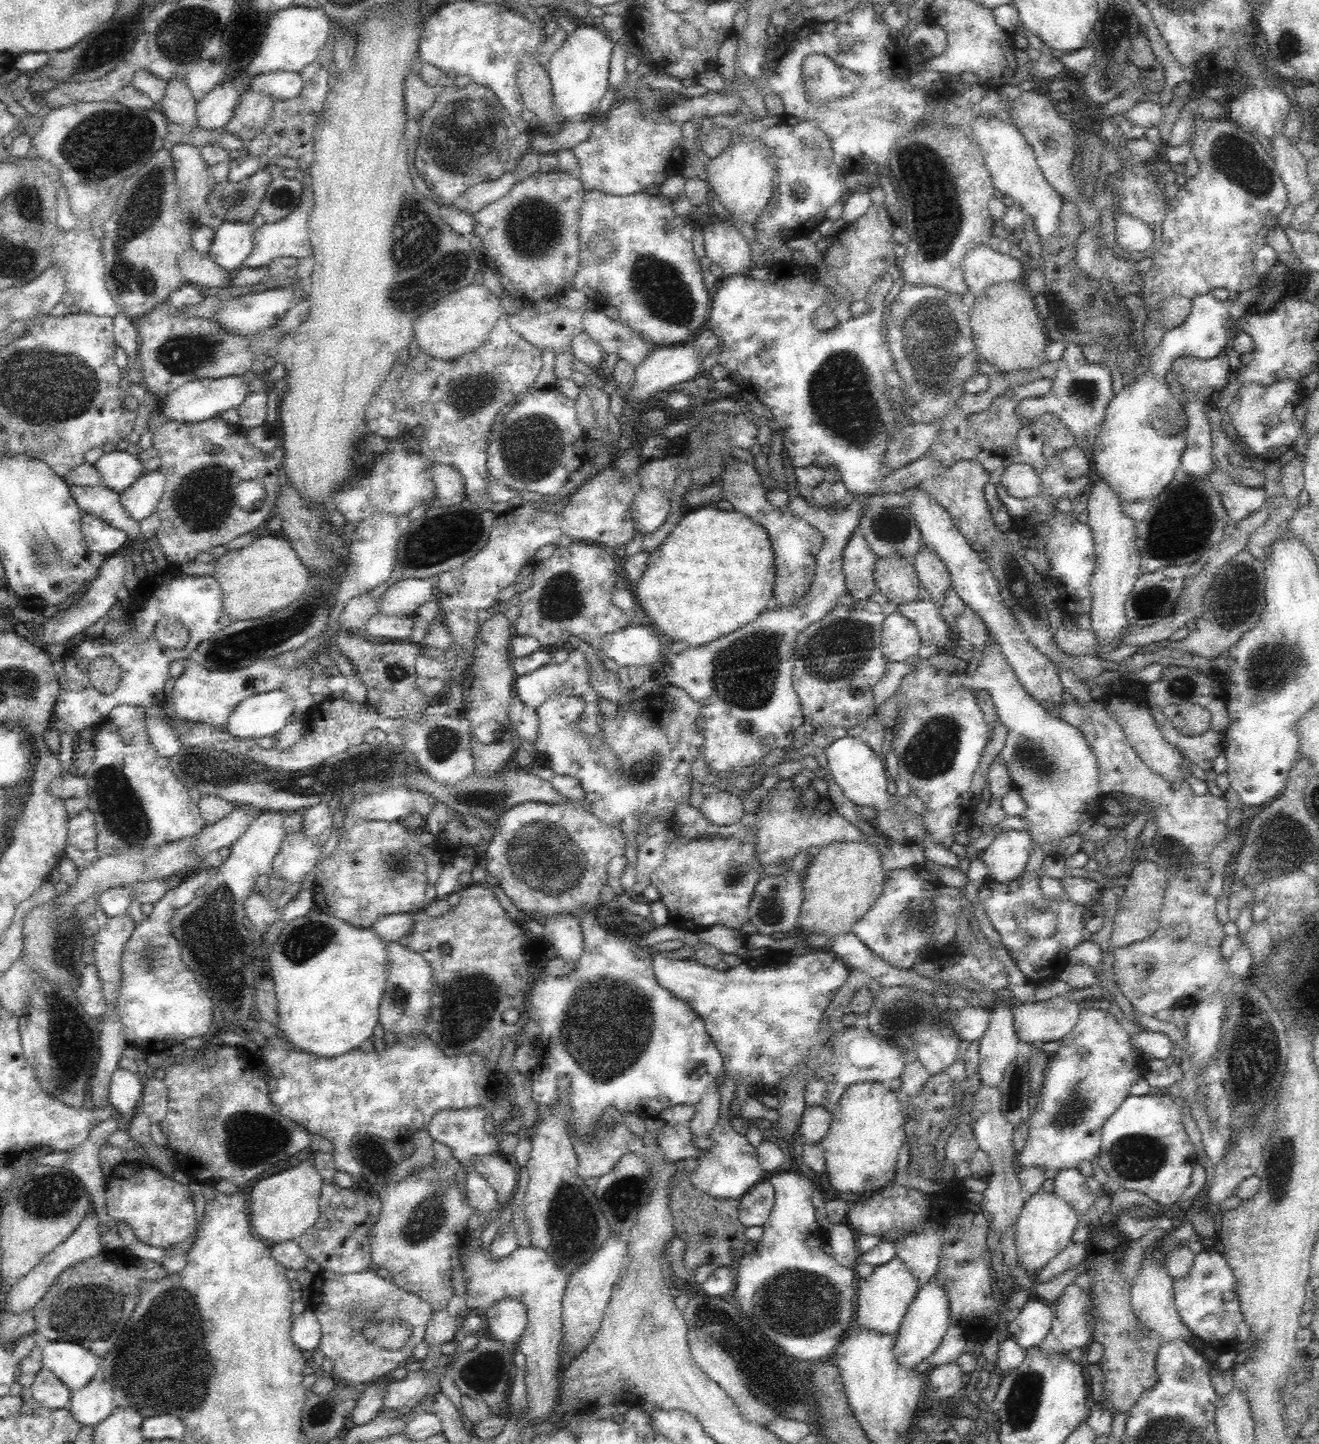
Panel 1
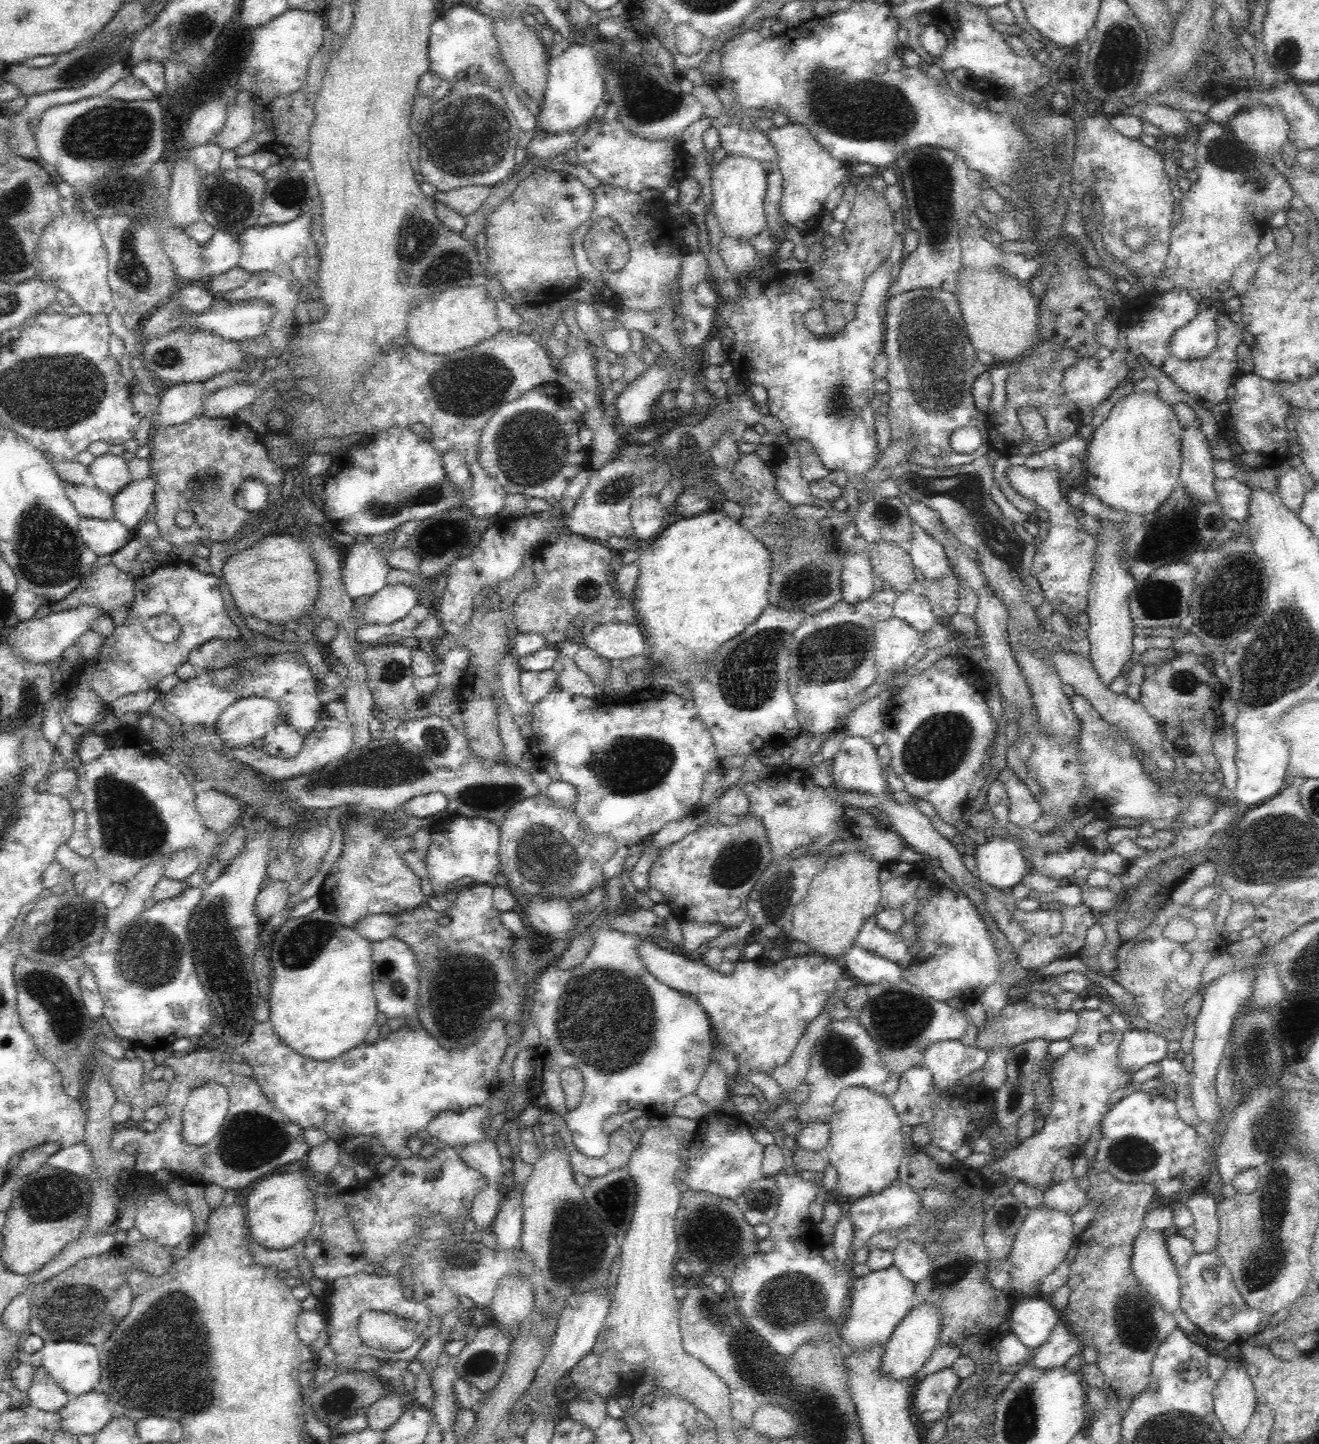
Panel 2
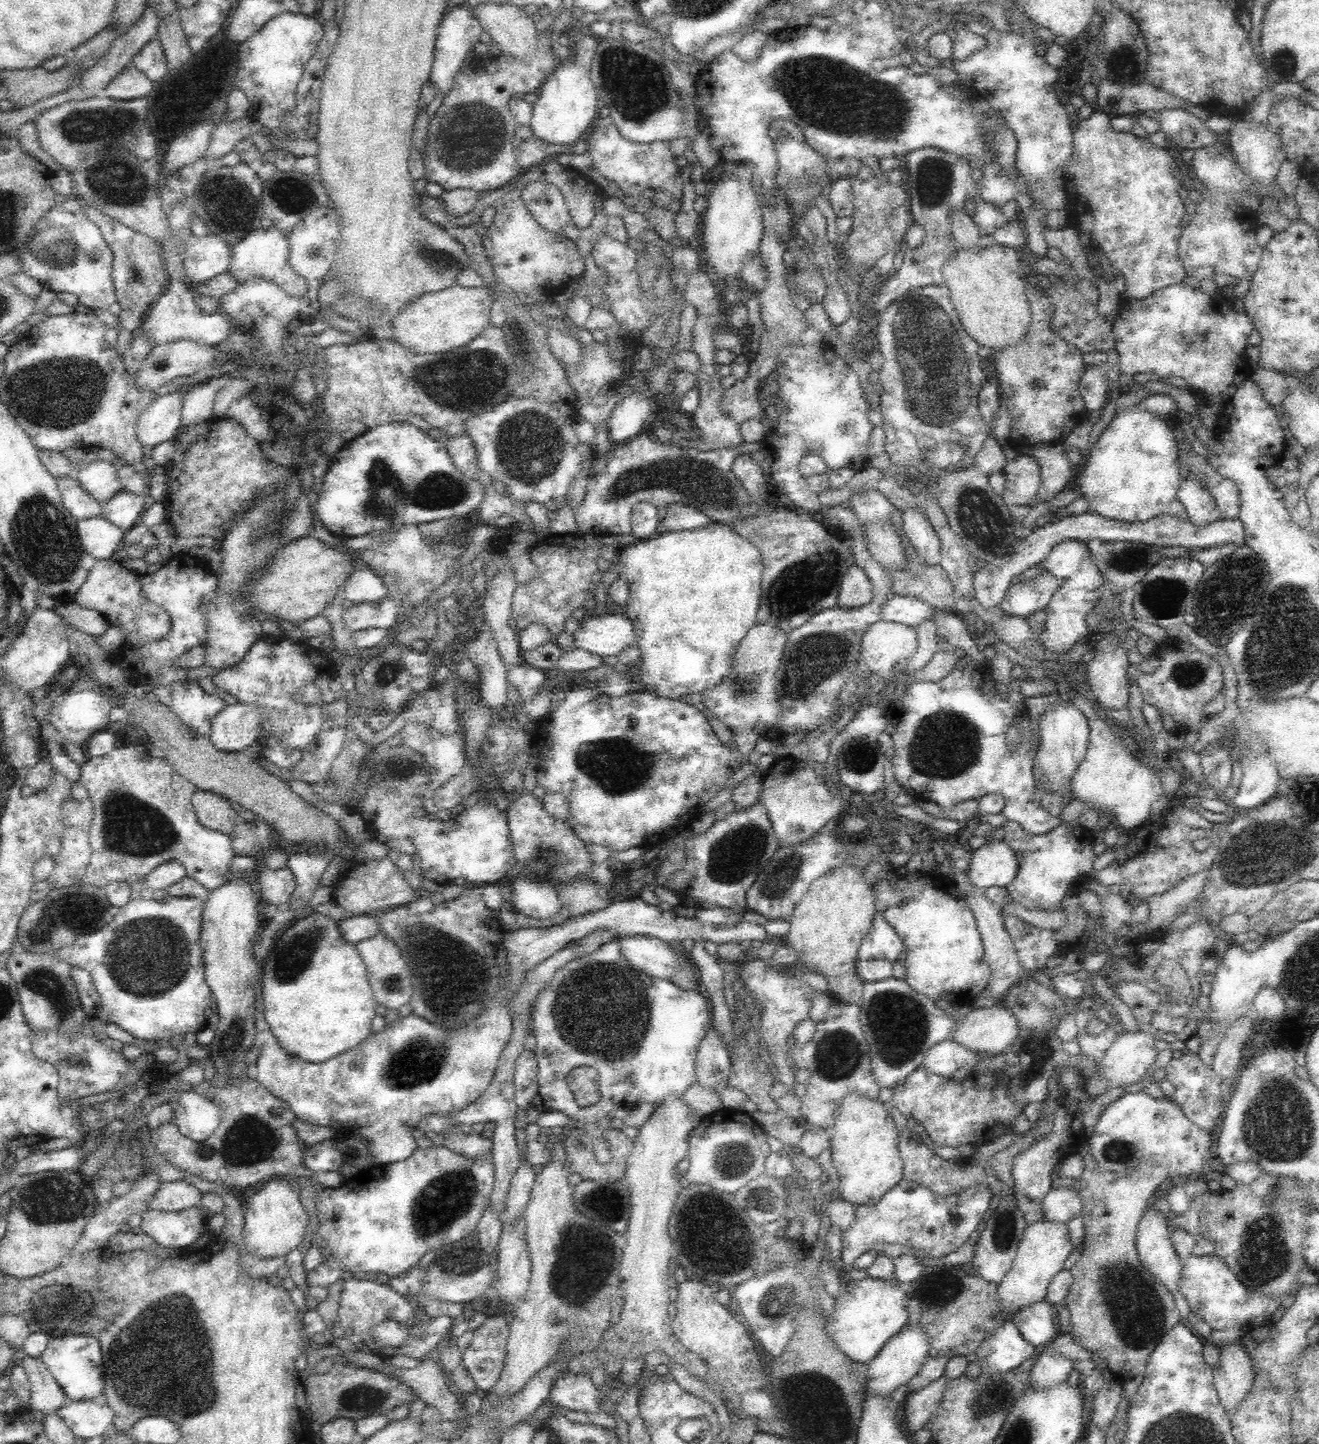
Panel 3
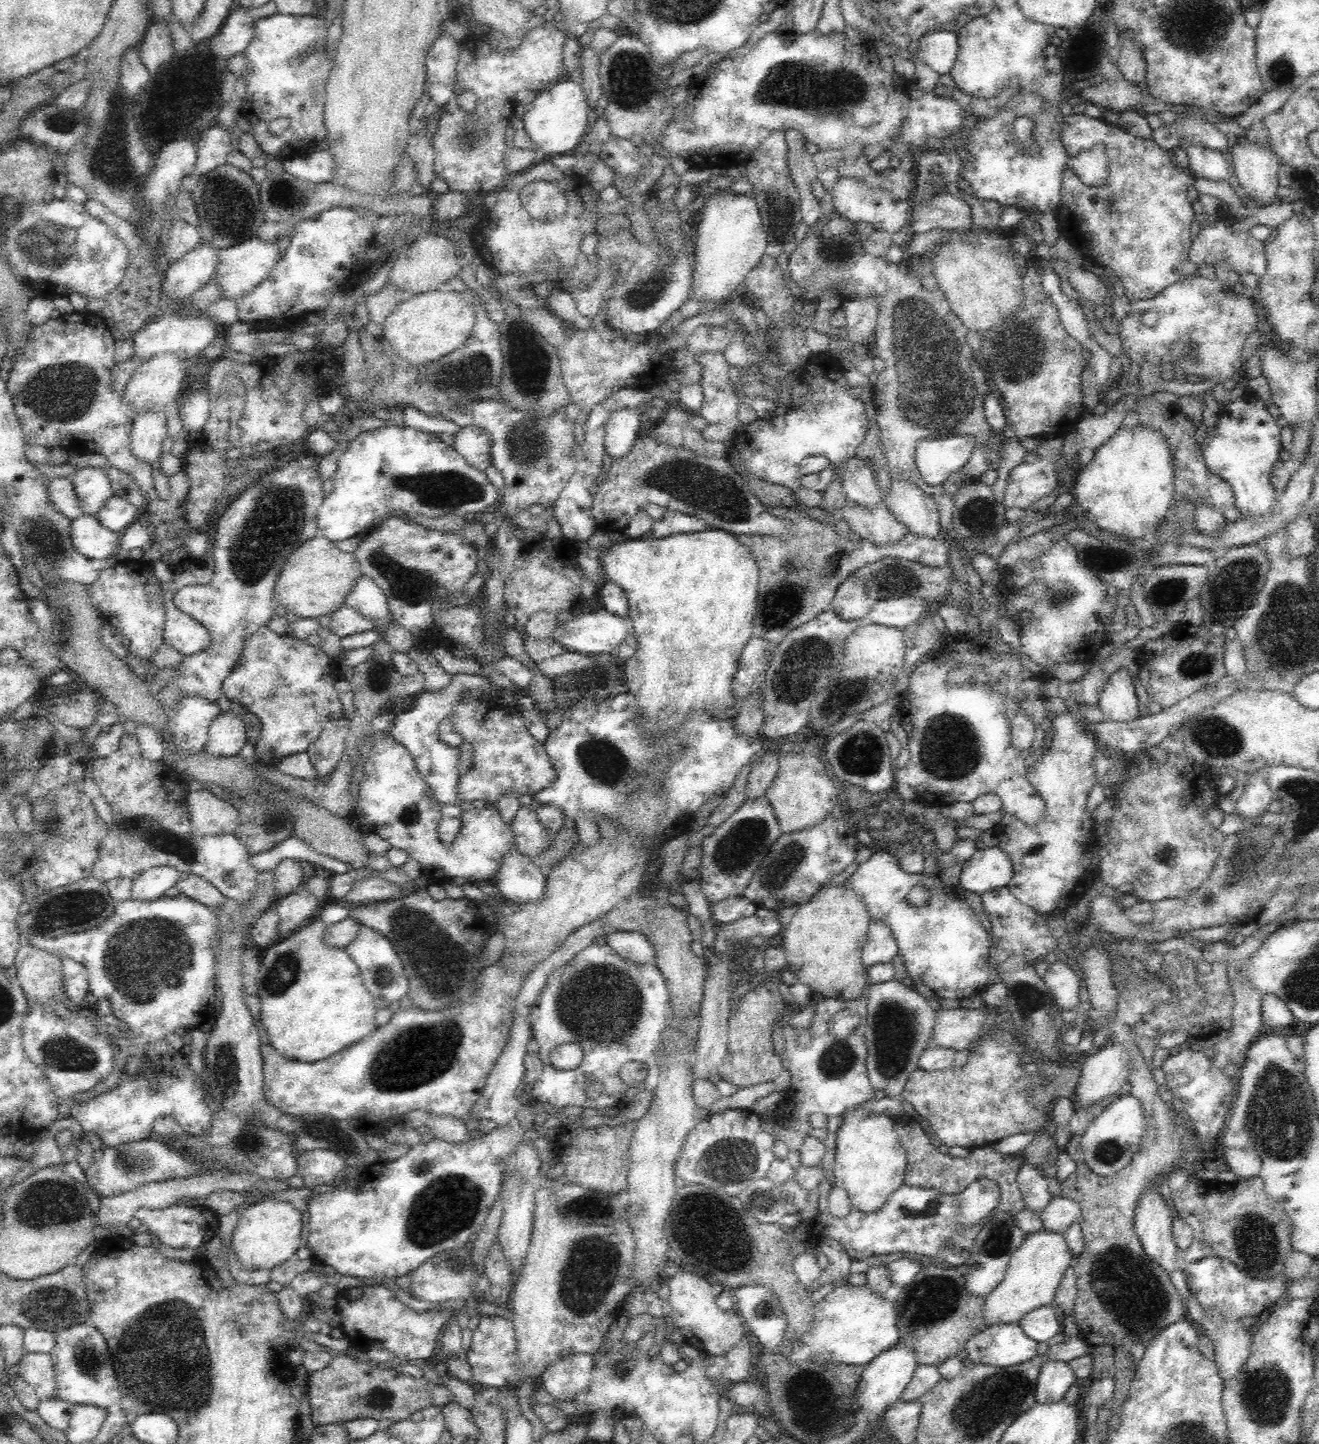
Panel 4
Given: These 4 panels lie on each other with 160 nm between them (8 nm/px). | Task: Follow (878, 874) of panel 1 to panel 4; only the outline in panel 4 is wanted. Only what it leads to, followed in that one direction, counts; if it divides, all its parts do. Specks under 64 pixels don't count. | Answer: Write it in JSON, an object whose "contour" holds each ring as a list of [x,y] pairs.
{"contour":[[[844,884],[822,888],[808,903],[799,906],[790,923],[784,927],[782,938],[787,969],[794,972],[798,981],[808,985],[817,994],[844,1000],[857,999],[868,987],[867,968],[862,964],[861,956],[867,941],[870,921],[868,909],[854,890],[847,888]]]}

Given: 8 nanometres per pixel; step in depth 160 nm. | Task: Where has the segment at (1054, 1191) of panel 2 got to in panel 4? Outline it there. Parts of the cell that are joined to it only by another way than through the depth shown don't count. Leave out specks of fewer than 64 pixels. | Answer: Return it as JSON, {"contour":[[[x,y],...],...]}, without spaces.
{"contour":[[[1055,1196],[1040,1211],[1043,1230],[1055,1234],[1064,1234],[1072,1224],[1079,1224],[1082,1220],[1080,1203],[1070,1200],[1068,1197]]]}

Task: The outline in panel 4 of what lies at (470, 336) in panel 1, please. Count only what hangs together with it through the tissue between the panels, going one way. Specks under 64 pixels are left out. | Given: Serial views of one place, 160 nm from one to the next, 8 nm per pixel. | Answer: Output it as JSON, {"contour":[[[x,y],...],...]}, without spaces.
{"contour":[[[429,291],[402,302],[400,306],[402,308],[394,310],[394,314],[382,322],[383,336],[391,345],[393,354],[407,363],[426,364],[452,354],[469,340],[473,332],[477,304],[471,294]]]}

